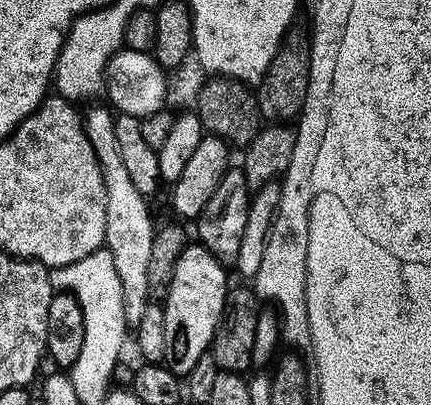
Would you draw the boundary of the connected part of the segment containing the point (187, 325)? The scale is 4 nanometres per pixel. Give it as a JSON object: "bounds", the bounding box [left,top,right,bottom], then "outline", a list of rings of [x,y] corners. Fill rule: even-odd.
{"bounds":[161,244,229,376],"outline":[[[189,244],[181,252],[177,268],[173,268],[173,284],[169,284],[169,292],[161,306],[164,314],[164,356],[161,362],[169,368],[169,372],[186,376],[210,351],[229,289],[227,274],[223,270],[226,270],[224,263],[218,262],[204,246]]]}

